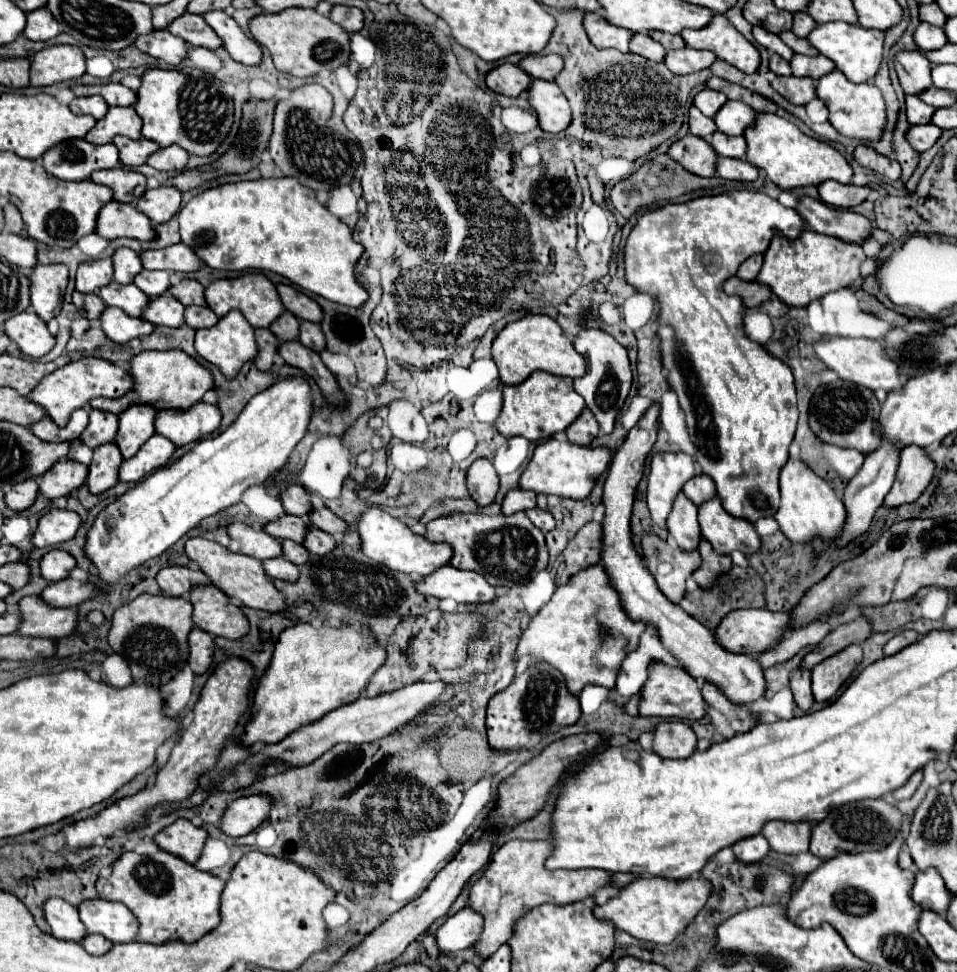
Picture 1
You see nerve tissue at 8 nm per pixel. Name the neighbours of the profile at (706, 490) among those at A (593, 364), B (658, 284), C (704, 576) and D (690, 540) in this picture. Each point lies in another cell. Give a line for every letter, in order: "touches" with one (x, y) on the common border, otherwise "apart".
A: apart
B: touches (711, 479)
C: apart
D: touches (689, 500)

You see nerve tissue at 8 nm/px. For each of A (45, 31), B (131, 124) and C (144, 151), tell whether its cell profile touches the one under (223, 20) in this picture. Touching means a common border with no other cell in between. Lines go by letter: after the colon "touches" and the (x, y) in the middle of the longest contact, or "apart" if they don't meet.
A: apart
B: apart
C: apart

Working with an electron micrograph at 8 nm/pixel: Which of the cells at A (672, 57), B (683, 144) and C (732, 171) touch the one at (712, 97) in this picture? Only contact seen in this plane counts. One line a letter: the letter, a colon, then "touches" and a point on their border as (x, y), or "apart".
A: apart
B: apart
C: apart

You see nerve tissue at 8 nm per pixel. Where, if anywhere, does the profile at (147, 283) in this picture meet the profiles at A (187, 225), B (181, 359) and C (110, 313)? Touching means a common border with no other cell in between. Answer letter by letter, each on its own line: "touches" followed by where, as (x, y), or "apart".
A: apart
B: apart
C: apart

